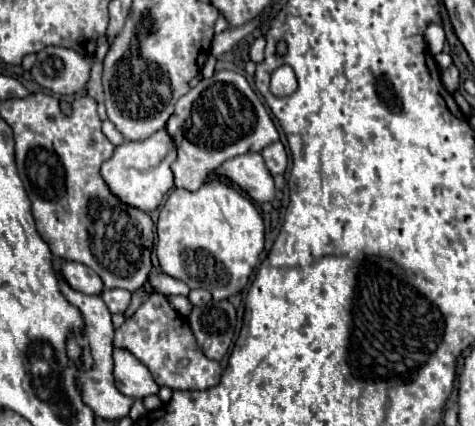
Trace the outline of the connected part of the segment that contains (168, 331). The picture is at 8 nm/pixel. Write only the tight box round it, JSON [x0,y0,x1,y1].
[114,292,222,390]

